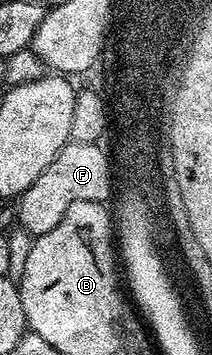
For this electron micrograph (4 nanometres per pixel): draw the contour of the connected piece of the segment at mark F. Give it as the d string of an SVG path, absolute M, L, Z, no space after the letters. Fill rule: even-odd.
M77 141L64 145L62 151L58 151L58 155L50 163L50 167L46 167L46 171L42 171L42 175L38 175L34 183L30 183L27 191L20 194L18 198L19 228L25 229L27 233L39 235L50 231L50 227L58 224L58 219L66 215L66 207L70 207L70 203L107 202L112 189L114 193L114 177L112 181L113 170L110 168L109 154L105 150L103 153L100 148L99 144L91 145Z

